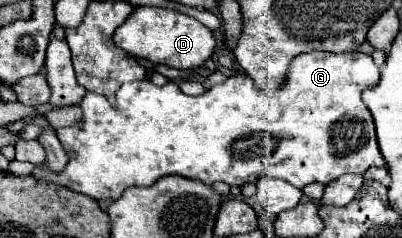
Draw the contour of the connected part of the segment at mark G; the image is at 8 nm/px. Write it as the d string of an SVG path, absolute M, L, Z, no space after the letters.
M303 52L293 58L287 82L275 92L257 90L247 74L229 76L201 96L183 94L175 82L167 82L165 86L155 86L151 80L129 82L119 88L115 106L99 94L87 92L79 104L83 108L83 122L57 130L69 154L67 168L63 172L51 172L45 164L37 164L33 176L67 186L95 200L117 200L125 188L151 186L165 174L179 174L205 184L227 182L229 186L255 184L259 178L271 176L287 180L299 190L311 182L329 184L343 174L365 174L371 166L385 166L373 116L363 102L363 90L379 82L380 71L373 58L363 52Z

